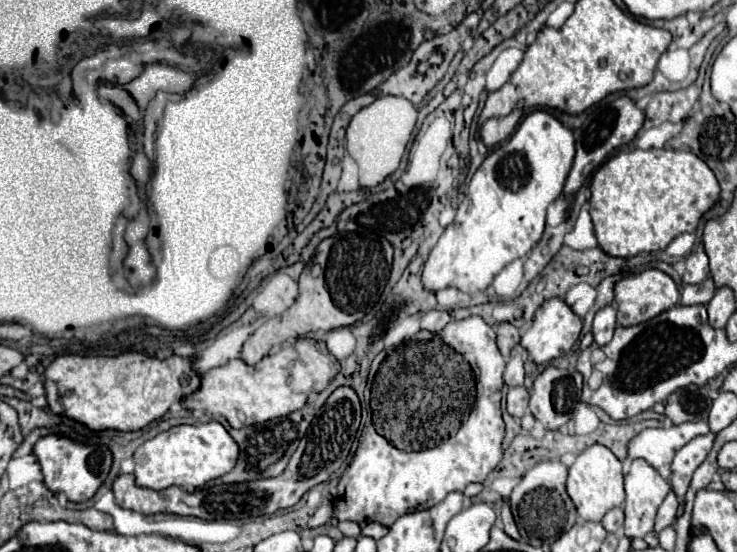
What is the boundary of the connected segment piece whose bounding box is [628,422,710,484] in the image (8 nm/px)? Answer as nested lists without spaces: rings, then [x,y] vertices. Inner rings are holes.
[[[686,422],[680,426],[670,426],[670,428],[646,428],[640,434],[636,434],[630,442],[628,442],[628,458],[644,458],[648,464],[652,464],[658,473],[670,484],[670,462],[674,458],[674,454],[688,444],[692,438],[700,436],[700,434],[708,434],[710,428],[706,422]]]

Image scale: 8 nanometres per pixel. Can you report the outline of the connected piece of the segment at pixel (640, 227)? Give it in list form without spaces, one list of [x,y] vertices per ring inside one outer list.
[[[630,150],[612,156],[592,176],[590,216],[600,248],[618,258],[664,250],[676,236],[694,232],[702,214],[720,200],[720,186],[704,160],[690,150]]]

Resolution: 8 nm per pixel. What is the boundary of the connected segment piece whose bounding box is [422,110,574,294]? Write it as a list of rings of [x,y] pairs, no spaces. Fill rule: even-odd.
[[[544,110],[528,114],[518,126],[518,130],[510,136],[510,140],[504,142],[502,148],[498,148],[498,152],[490,152],[486,160],[480,164],[480,168],[474,172],[466,188],[466,198],[458,206],[454,222],[442,232],[424,264],[422,272],[424,288],[430,292],[438,292],[452,286],[464,294],[474,294],[486,290],[494,280],[494,276],[504,266],[508,266],[518,258],[524,258],[544,232],[546,208],[556,198],[560,198],[572,160],[574,160],[572,130],[562,126],[554,116],[550,116]]]

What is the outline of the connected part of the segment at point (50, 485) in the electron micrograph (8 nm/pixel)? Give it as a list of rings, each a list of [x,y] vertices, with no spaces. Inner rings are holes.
[[[44,436],[38,440],[38,444],[34,446],[32,454],[36,456],[42,474],[44,474],[44,486],[48,490],[52,490],[54,494],[66,494],[66,498],[70,502],[86,502],[90,500],[96,490],[102,486],[104,478],[110,472],[112,466],[112,454],[108,448],[98,448],[98,446],[84,446],[80,442],[74,442],[70,438],[62,438],[62,436]]]

